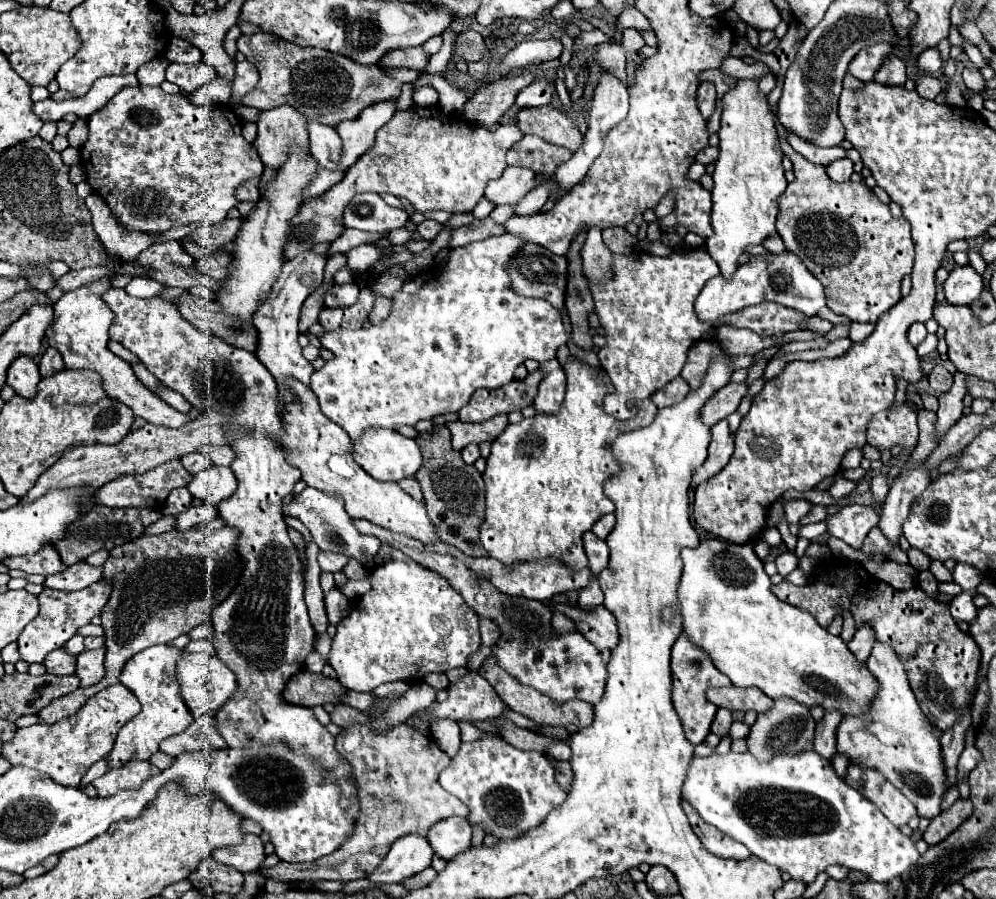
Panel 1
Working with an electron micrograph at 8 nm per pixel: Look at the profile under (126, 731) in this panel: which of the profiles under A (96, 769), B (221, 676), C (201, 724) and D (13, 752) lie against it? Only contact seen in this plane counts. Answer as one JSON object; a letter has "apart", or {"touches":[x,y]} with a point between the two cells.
{"A":{"touches":[107,764]},"B":{"touches":[179,688]},"C":{"touches":[175,734]},"D":{"touches":[130,719]}}

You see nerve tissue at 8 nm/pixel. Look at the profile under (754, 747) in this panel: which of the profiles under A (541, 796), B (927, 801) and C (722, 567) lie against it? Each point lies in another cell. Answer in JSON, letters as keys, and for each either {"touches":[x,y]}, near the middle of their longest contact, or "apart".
{"A":"apart","B":"apart","C":{"touches":[794,700]}}

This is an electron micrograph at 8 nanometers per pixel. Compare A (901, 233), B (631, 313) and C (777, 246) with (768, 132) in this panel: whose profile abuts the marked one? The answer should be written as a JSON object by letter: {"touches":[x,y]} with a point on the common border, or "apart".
{"A":{"touches":[778,207]},"B":{"touches":[714,260]},"C":{"touches":[768,237]}}

